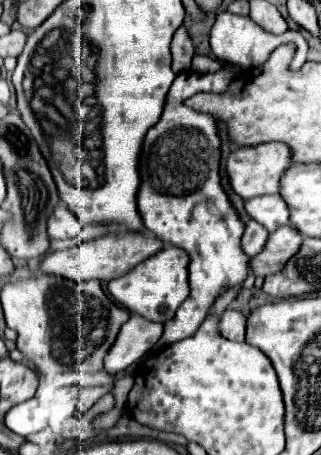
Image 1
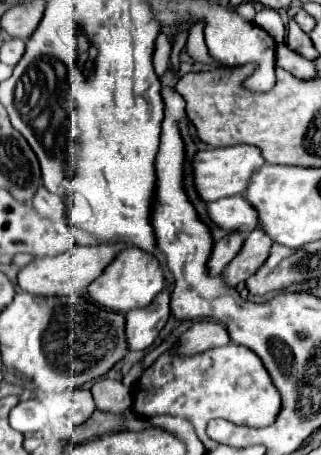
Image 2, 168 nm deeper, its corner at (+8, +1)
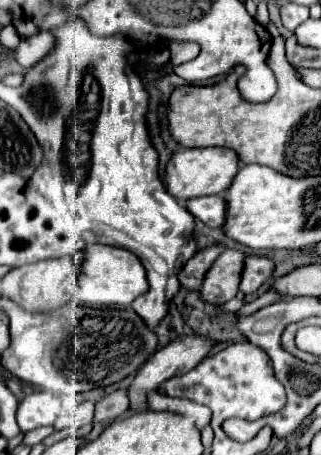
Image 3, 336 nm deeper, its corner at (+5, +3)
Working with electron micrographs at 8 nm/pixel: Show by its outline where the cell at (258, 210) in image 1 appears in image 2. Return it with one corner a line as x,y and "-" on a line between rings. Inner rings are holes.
230,196
230,198
220,198
214,202
208,202
206,212
208,212
208,218
224,230
248,234
248,230
258,228
256,212
244,200
244,196

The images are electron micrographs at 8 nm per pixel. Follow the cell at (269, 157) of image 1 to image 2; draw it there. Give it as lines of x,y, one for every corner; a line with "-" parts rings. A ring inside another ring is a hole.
230,146
230,148
206,148
198,150
192,160
192,174
194,174
194,188
200,200
210,202
234,194
244,194
252,174
258,166
264,164
264,158
256,146

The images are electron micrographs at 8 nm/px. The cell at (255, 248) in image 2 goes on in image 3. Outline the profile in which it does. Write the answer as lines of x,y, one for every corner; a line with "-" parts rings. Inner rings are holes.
225,250
205,276
201,288
203,300
219,306
235,298
235,294
239,292
239,280
245,268
245,258
247,254
241,250

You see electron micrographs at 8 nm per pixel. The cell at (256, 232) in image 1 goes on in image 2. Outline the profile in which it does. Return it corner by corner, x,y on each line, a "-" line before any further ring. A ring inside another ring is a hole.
238,232
226,234
224,238
216,240
212,246
212,254
208,260
208,274
216,276
224,270
224,266
228,266
228,262
236,256
236,252
242,248
242,236

